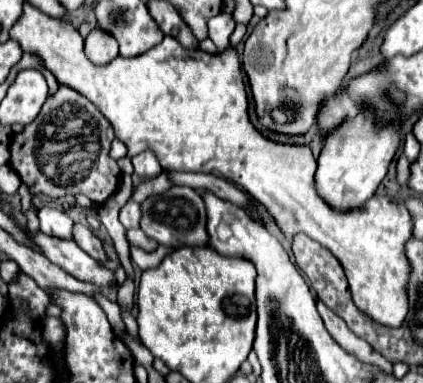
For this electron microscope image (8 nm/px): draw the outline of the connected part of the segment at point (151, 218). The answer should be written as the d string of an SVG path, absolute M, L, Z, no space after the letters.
M173 187L167 193L149 197L143 205L143 219L141 229L147 237L155 239L159 245L165 247L181 247L181 245L209 245L207 237L207 215L205 215L205 203L201 195L191 187Z

